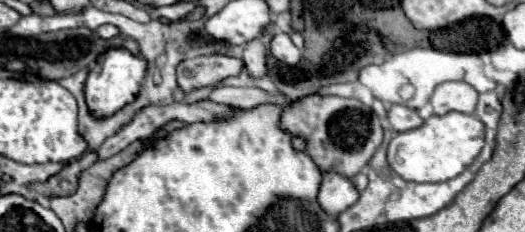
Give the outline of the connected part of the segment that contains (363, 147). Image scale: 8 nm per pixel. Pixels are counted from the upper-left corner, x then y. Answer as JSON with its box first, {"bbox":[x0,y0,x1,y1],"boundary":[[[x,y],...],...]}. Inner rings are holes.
{"bbox":[281,96,383,178],"boundary":[[[313,96],[293,102],[281,116],[281,128],[293,136],[307,138],[305,152],[321,170],[335,170],[349,178],[361,172],[383,142],[383,128],[375,112],[359,100],[339,96]]]}

